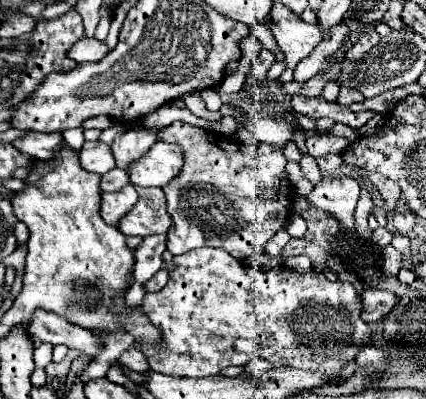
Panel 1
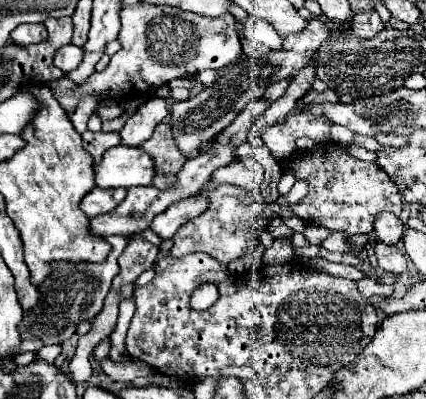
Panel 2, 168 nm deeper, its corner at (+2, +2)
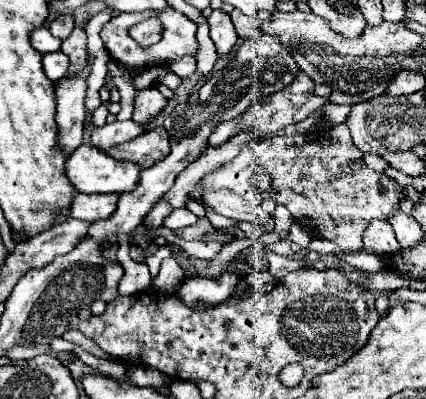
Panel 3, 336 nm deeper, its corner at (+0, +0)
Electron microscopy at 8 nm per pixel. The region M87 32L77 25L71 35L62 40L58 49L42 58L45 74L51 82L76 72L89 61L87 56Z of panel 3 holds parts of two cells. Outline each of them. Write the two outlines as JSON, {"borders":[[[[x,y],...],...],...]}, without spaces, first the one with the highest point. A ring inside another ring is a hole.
{"borders":[[[[77,25],[74,27],[71,35],[67,39],[62,40],[62,44],[58,45],[58,49],[69,56],[70,59],[70,67],[66,76],[76,72],[89,61],[87,56],[87,42],[85,28],[83,29],[83,27]]],[[[59,49],[52,53],[45,54],[42,58],[45,74],[48,75],[51,82],[56,82],[58,79],[66,76],[70,67],[69,56],[65,55]]]]}

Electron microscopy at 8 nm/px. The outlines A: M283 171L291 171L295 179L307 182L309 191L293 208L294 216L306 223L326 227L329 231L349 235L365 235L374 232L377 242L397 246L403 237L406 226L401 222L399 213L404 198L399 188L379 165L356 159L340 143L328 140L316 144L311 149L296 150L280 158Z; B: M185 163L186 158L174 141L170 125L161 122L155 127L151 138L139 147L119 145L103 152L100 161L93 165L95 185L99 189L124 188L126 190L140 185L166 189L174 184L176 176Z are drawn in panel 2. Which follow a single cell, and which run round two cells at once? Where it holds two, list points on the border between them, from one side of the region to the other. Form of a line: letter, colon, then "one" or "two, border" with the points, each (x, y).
A: two, border (398, 216), (389, 211), (380, 212), (374, 218), (372, 224), (373, 231)
B: two, border (139, 148), (152, 160), (154, 169), (152, 184)

